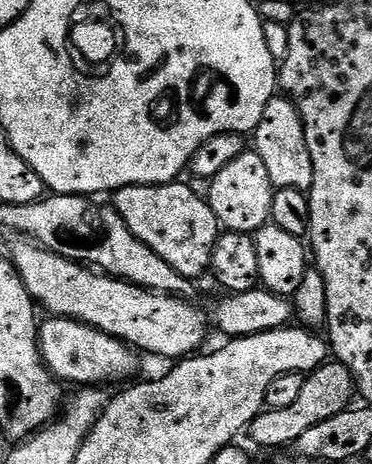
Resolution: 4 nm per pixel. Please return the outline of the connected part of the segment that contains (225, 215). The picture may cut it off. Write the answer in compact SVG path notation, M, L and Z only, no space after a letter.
M253 151L236 155L220 175L210 178L211 195L209 203L216 215L219 226L232 233L255 234L270 221L274 184L268 179L268 170L264 167L264 159Z

